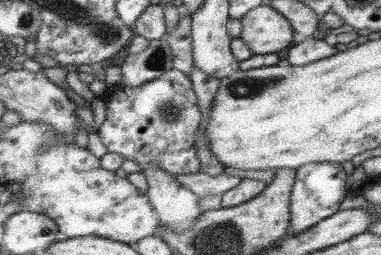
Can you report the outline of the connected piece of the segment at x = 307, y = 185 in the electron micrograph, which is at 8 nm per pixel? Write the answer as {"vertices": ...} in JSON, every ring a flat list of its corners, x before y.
{"vertices":[[334,162,305,163,295,169,292,191,289,195,289,227,287,234,302,234,326,217,338,211,340,202,347,194,347,176,342,166]]}

